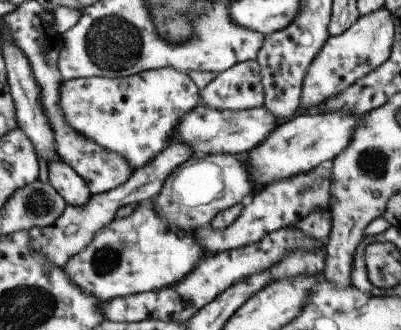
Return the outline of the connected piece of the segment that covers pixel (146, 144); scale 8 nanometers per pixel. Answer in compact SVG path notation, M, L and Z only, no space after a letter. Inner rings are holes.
M171 67L149 69L128 77L89 77L64 81L58 106L64 122L84 140L92 140L126 160L132 172L154 160L171 142L180 118L201 103L188 73Z

